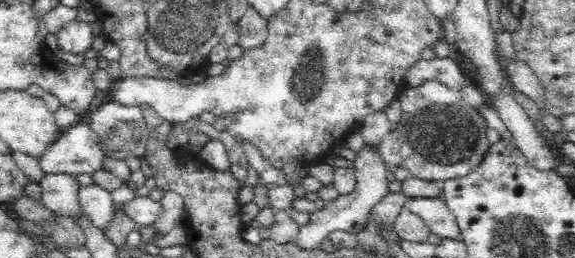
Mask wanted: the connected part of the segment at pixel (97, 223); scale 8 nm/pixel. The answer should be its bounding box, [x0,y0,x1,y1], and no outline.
[76,185,117,234]

